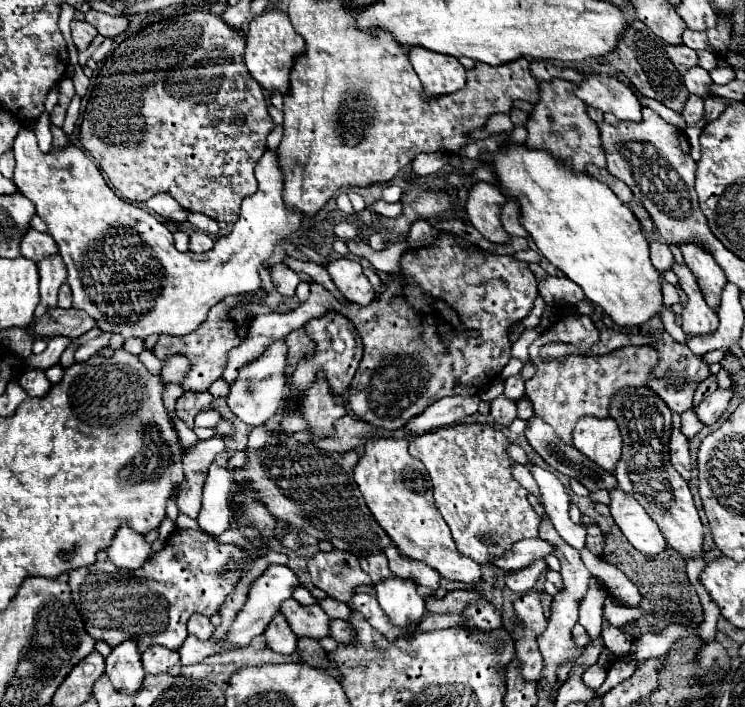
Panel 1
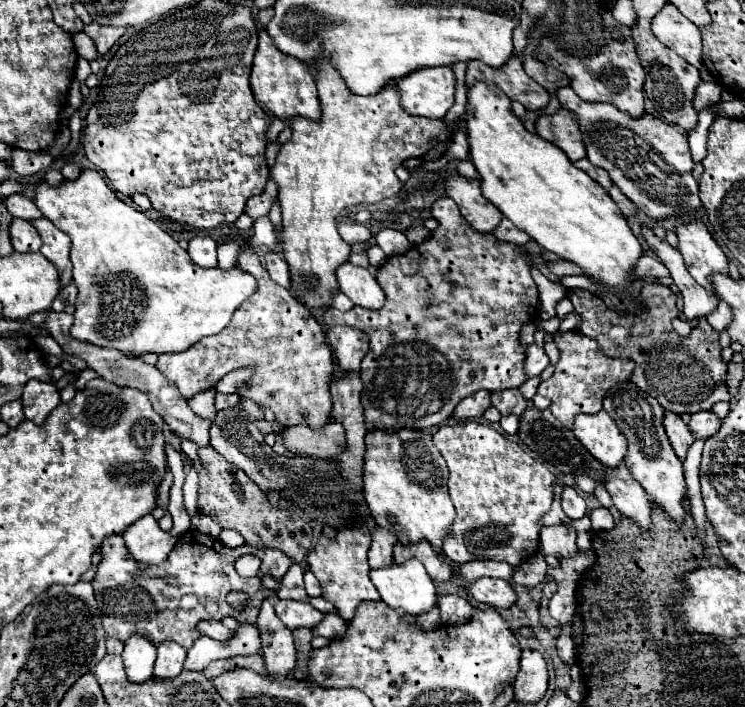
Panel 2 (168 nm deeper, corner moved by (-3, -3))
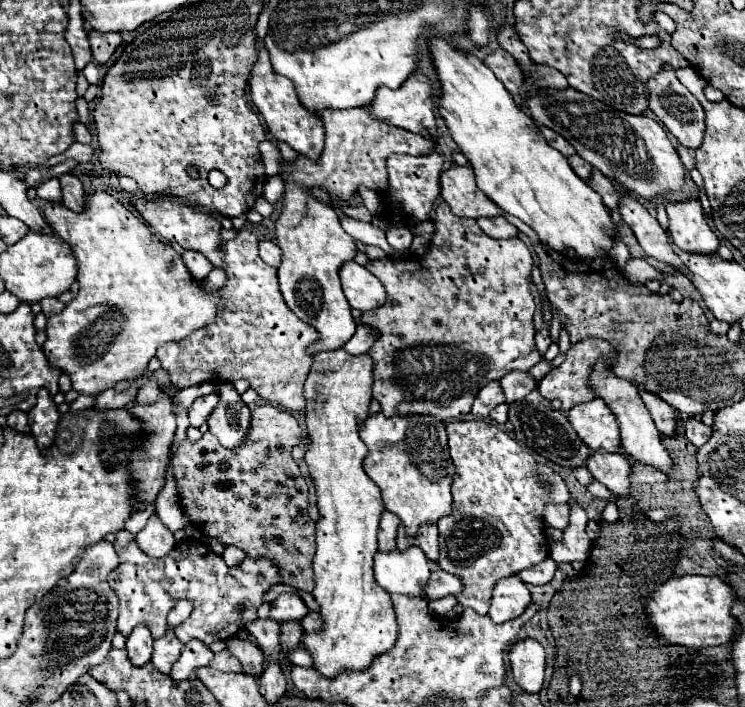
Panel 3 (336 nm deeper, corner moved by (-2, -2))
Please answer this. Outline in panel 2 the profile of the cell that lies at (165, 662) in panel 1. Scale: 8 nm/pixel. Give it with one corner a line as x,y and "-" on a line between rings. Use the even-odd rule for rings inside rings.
164,641
158,647
154,677
156,679
174,679
182,671
184,659
186,659
186,649
182,649
174,641

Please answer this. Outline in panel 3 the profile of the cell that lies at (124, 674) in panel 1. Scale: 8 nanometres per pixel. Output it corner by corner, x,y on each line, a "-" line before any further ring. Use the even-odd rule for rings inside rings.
145,624
135,626
135,630
127,638
127,652
129,652
129,660
135,666
143,666
143,664
147,664
151,660
153,636
151,636
151,632
149,632
149,628

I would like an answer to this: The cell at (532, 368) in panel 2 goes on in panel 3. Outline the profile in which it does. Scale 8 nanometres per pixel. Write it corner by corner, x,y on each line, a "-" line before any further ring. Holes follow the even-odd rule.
543,324
543,326
537,330
537,334
535,334
535,342
537,342
539,352
541,352
541,354
545,354
545,352
547,352
547,348
549,348
549,344
551,344
549,324

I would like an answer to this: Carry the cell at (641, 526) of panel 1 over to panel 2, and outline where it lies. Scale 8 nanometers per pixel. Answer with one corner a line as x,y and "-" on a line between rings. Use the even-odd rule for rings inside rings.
624,463
606,471
604,487
624,517
632,519
640,529
650,529
652,505
644,489
630,477

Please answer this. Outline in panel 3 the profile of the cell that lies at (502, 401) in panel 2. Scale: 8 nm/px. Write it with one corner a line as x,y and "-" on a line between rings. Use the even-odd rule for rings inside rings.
517,370
513,374
505,374
505,378
501,378
501,386
503,386
507,402
511,404
511,402
521,400
523,396
527,396
531,390
535,390
537,388
537,380
529,372
521,374

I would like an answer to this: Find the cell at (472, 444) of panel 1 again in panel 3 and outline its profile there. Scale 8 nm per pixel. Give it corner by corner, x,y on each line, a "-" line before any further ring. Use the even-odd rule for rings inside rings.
455,420
447,424
449,452
455,464
453,478
453,512
439,518
439,560
437,566
449,574
457,574
465,582
457,602
487,614
493,586
501,578
519,574
549,556
545,536
543,508
547,502
569,502
569,490
559,474
549,466
535,462
531,454
509,438
495,424
483,420
-
537,474
545,474
553,484
545,490
537,482

